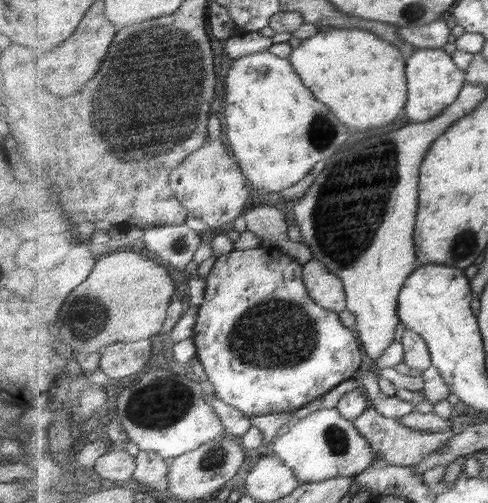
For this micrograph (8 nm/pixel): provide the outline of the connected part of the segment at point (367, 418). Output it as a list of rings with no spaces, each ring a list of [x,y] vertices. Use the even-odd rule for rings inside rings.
[[[373,406],[362,414],[355,424],[358,429],[368,440],[370,446],[378,452],[378,458],[388,466],[410,467],[415,466],[424,459],[428,458],[432,452],[440,450],[458,434],[454,431],[424,431],[420,429],[412,429],[404,425],[398,418],[386,417]]]

